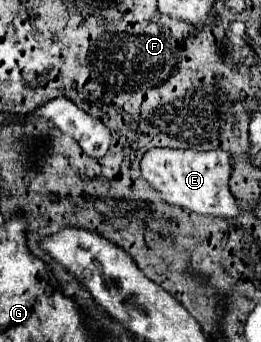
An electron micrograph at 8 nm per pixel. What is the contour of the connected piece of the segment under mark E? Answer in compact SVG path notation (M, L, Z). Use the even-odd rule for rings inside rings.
M152 148L141 160L141 175L162 194L170 204L190 208L196 214L212 214L232 218L238 214L238 204L230 194L228 180L232 174L232 156L226 150L172 150Z

